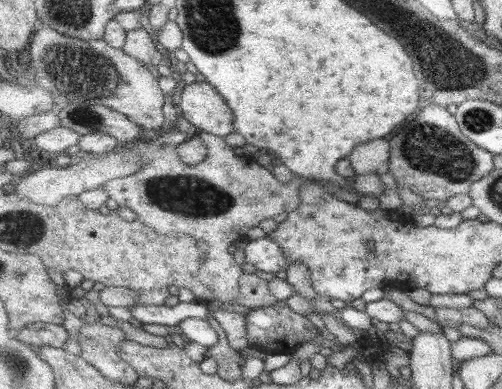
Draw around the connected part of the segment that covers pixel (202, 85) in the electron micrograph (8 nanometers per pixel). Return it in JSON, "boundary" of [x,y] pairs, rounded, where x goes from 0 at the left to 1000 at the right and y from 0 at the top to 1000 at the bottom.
{"boundary":[[[412,208],[373,216],[365,226],[361,296],[396,339],[452,352],[470,337],[470,296],[448,252]]]}

